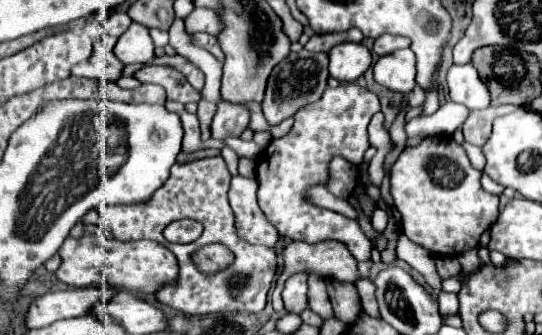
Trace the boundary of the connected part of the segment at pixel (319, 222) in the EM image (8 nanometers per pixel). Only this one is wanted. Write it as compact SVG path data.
M339 84L337 88L327 88L321 100L303 106L295 114L295 124L289 134L271 140L271 144L259 154L259 206L265 218L277 228L281 236L287 236L289 240L303 240L309 244L319 242L321 238L339 240L347 244L355 260L369 260L373 244L361 232L359 224L331 210L309 204L303 192L311 184L325 184L327 164L333 156L349 158L351 164L359 164L363 160L363 154L369 148L367 124L371 116L379 112L379 108L381 106L377 94L357 84Z

